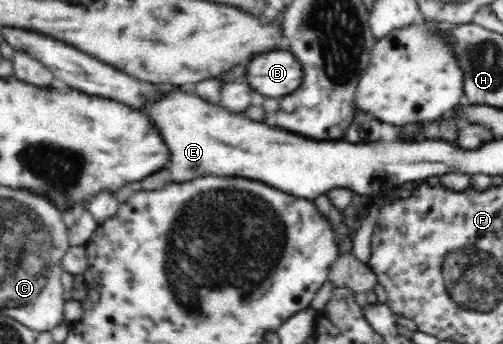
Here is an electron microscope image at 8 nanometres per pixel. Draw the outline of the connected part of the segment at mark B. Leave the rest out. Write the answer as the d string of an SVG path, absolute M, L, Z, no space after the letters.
M266 52L250 60L246 80L252 90L270 98L278 98L300 86L300 78L303 77L300 66L290 52Z

